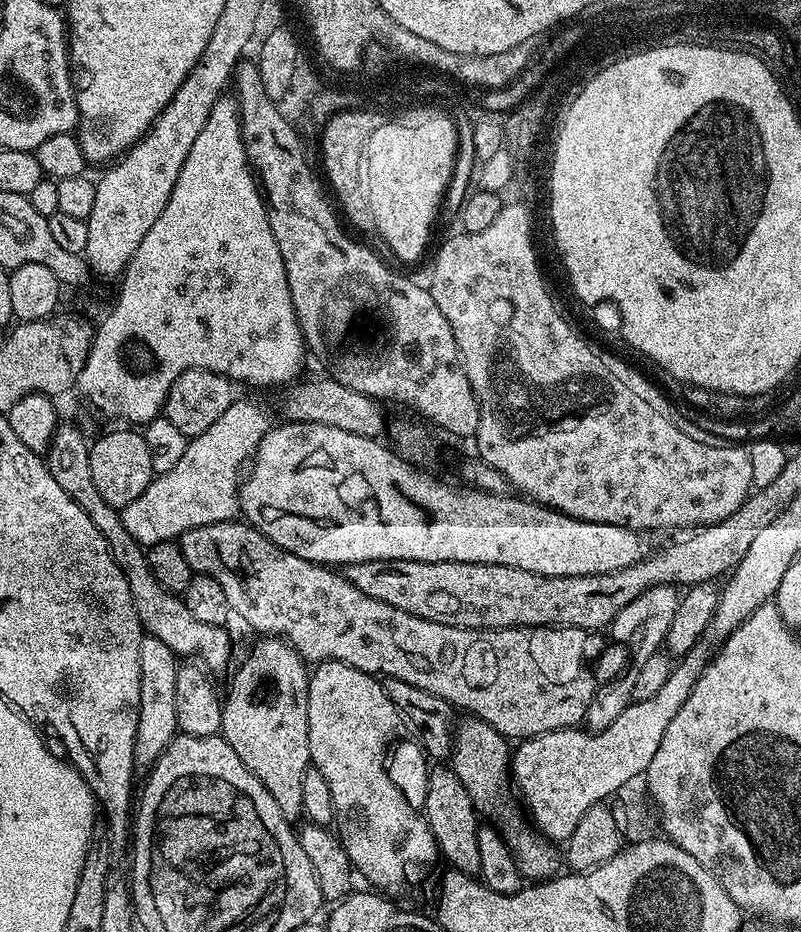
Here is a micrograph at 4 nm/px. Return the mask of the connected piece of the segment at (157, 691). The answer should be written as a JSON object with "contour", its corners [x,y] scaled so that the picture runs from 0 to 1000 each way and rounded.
{"contour":[[[184,680],[172,693],[172,715],[175,716],[175,761],[172,762],[172,783],[167,796],[167,821],[184,826],[195,819],[207,805],[207,800],[222,789],[222,756],[217,754],[217,727],[222,716],[222,705],[207,689]]]}

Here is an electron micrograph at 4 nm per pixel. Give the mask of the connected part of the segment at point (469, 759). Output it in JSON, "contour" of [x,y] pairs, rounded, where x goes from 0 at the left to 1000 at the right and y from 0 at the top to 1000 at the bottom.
{"contour":[[[584,766],[581,773],[568,778],[564,796],[562,823],[572,830],[572,839],[582,843],[582,852],[587,852],[589,862],[596,865],[609,863],[614,871],[619,871],[618,883],[629,899],[629,905],[644,922],[650,941],[659,946],[678,946],[695,939],[694,910],[678,893],[670,891],[655,868],[648,862],[634,863],[634,841],[637,845],[637,798],[614,777],[598,773],[596,768]]]}

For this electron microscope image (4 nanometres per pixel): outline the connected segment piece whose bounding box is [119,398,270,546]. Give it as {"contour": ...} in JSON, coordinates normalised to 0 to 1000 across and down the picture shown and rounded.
{"contour":[[[301,427],[291,429],[290,435],[278,441],[272,451],[255,465],[236,471],[232,487],[227,487],[226,494],[217,499],[217,504],[191,510],[187,521],[182,521],[182,526],[177,526],[177,530],[172,530],[167,539],[149,546],[152,564],[157,564],[162,577],[167,577],[174,584],[189,586],[197,582],[220,579],[238,567],[291,557],[300,549],[302,508],[311,495],[318,490],[320,480],[335,465],[336,458],[335,442],[327,435],[318,433],[315,429],[301,429]]]}

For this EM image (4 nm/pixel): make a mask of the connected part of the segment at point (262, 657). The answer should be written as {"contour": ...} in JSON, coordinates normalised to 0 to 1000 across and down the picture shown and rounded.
{"contour":[[[325,685],[305,704],[285,734],[285,747],[278,748],[277,779],[280,795],[302,813],[302,818],[332,843],[337,856],[347,861],[347,869],[362,882],[376,879],[377,835],[382,835],[390,819],[387,813],[387,779],[385,778],[385,726],[386,718],[378,704],[366,697],[363,691],[348,685]]]}

